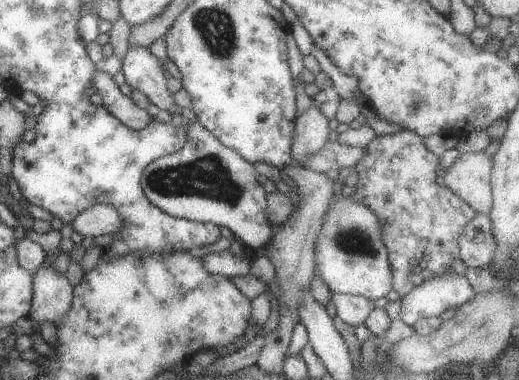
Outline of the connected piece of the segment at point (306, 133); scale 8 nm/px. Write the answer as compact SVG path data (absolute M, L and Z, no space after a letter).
M313 98L311 106L295 119L292 141L293 165L306 161L312 153L320 151L329 141L330 119L320 111L320 103Z

